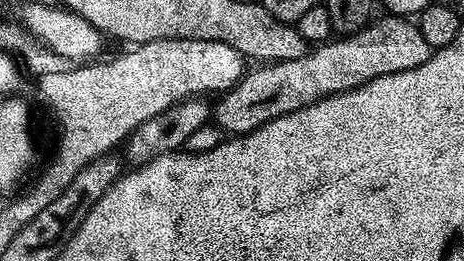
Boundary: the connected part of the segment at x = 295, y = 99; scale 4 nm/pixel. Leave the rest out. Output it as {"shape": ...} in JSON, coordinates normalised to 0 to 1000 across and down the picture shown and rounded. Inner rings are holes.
{"shape":[[[823,65],[793,84],[791,103],[767,130],[731,138],[664,188],[640,230],[580,238],[552,249],[552,268],[534,264],[506,333],[487,349],[459,406],[461,479],[489,521],[534,513],[580,475],[580,460],[597,460],[597,444],[784,330],[795,307],[813,307],[813,291],[881,276],[929,222],[933,180],[907,138],[901,96],[884,65]]]}

